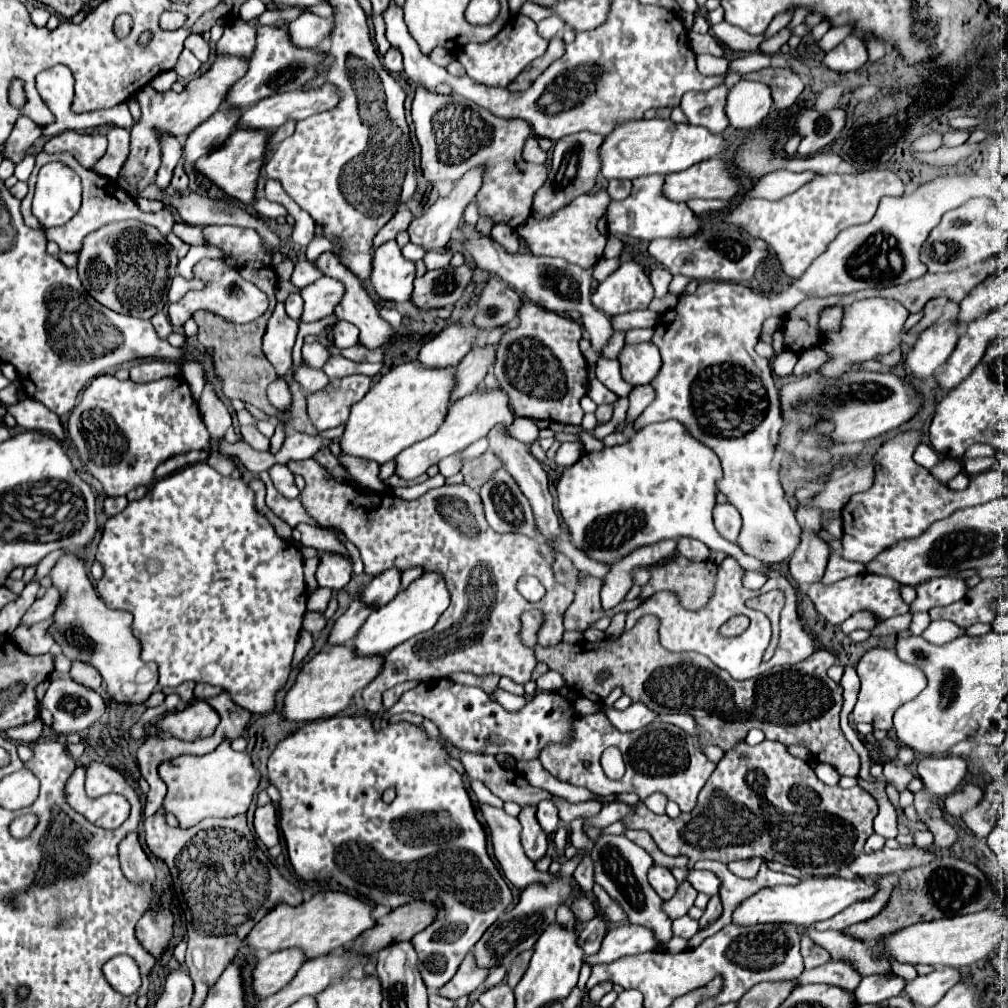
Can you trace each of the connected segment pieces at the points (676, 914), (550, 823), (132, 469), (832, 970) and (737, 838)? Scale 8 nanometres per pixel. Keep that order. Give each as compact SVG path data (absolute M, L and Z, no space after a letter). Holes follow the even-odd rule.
M683 882L683 884L677 888L675 896L673 896L671 900L663 902L663 912L665 912L669 918L673 918L673 920L675 920L675 918L681 918L681 916L685 916L687 910L693 906L695 898L697 898L697 890L693 890L689 882Z
M543 800L539 806L537 806L537 820L543 828L545 834L551 834L557 830L559 826L559 816L557 816L557 808L555 804L551 804L549 800Z
M101 374L83 390L79 404L69 416L67 434L87 472L101 482L105 496L125 496L137 486L151 486L155 482L155 468L175 454L189 450L209 452L209 432L201 420L199 406L189 392L189 384L185 384L183 378L161 378L137 384L133 380L121 382L113 374Z
M827 962L819 968L813 970L803 970L803 974L795 980L795 986L803 986L803 984L831 984L831 986L839 986L843 990L855 990L857 984L861 982L861 976L847 964L847 962Z
M763 740L757 746L739 742L721 758L701 790L693 812L683 812L671 820L665 814L653 814L643 802L637 802L635 810L621 818L621 822L625 828L647 830L665 854L685 854L691 864L701 858L727 864L731 860L759 856L767 862L793 864L811 876L833 876L863 852L865 840L873 834L877 810L875 798L863 788L853 786L843 790L839 786L827 786L805 760L791 756L781 742ZM699 814L705 814L707 822L697 830L693 824ZM705 834L719 836L713 840L715 844L701 844Z

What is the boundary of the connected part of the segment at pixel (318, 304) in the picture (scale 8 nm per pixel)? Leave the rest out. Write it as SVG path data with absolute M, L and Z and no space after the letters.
M327 276L305 286L301 290L301 296L305 300L305 310L299 318L299 322L317 322L317 320L333 314L333 308L341 302L343 290L345 288L341 284L337 284L337 280L327 278Z

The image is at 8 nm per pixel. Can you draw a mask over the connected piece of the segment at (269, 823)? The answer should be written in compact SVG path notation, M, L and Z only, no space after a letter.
M272 802L257 808L253 816L253 828L267 848L273 848L275 844L279 844L280 830L277 817L279 812Z

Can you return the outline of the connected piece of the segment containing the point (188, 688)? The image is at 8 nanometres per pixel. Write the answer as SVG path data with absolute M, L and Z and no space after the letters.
M185 682L185 684L179 684L177 688L171 688L171 690L167 690L167 694L169 692L175 692L175 694L179 694L179 698L181 698L181 702L183 704L187 704L187 702L191 702L191 700L197 700L197 696L193 694L193 682Z

